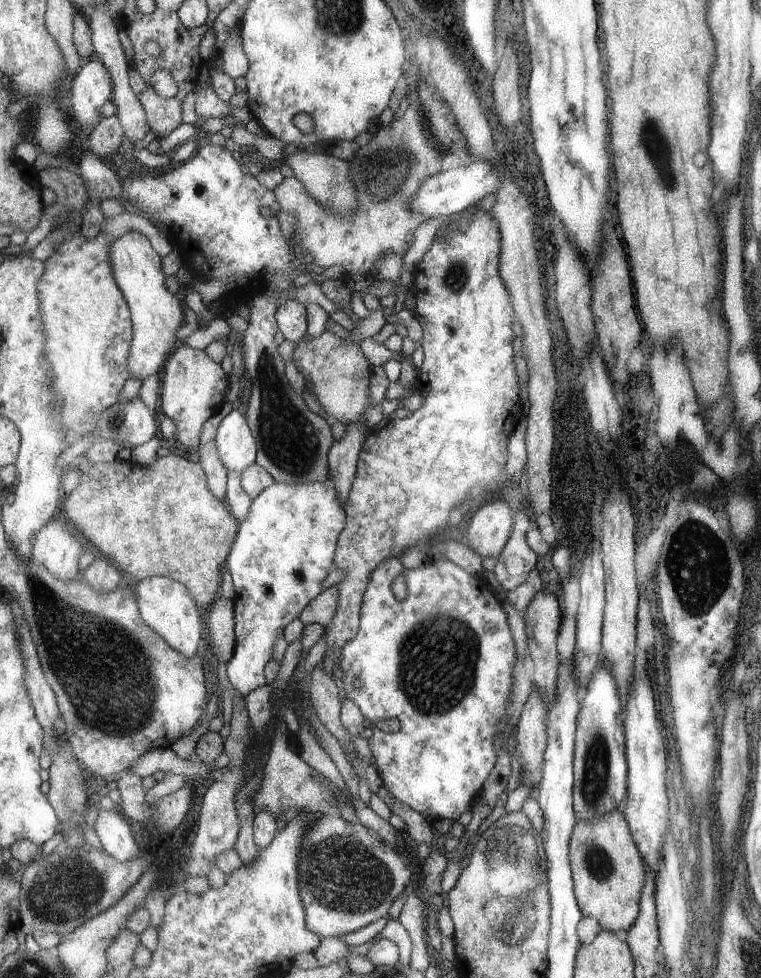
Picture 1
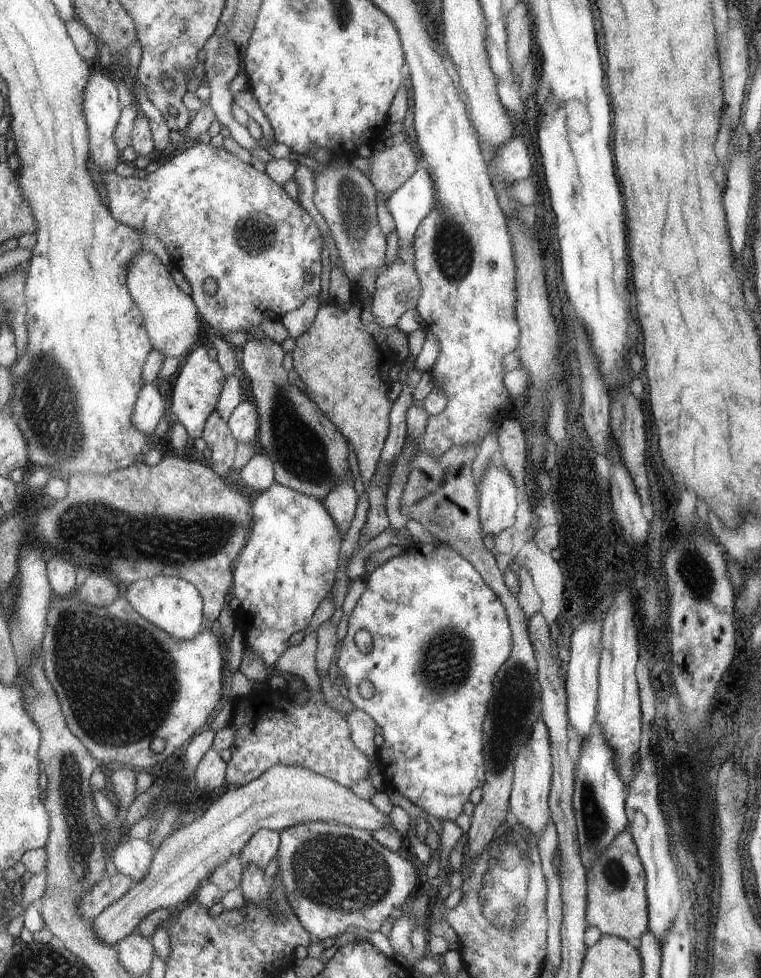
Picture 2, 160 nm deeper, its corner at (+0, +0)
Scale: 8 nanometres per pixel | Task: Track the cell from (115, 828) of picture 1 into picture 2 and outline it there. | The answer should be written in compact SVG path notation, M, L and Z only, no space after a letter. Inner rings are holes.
M123 837L113 847L112 861L118 871L131 877L137 884L147 876L155 855L156 850L148 840Z

